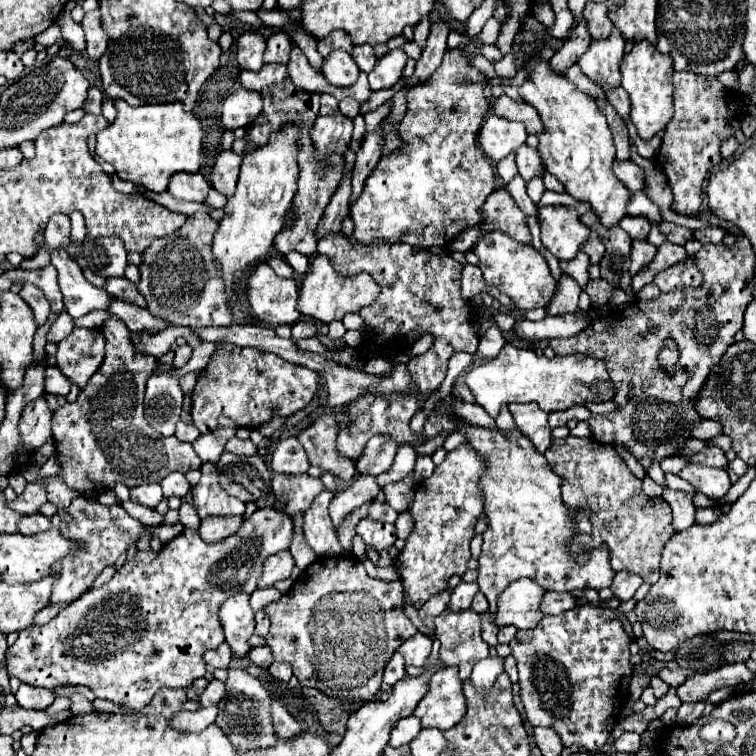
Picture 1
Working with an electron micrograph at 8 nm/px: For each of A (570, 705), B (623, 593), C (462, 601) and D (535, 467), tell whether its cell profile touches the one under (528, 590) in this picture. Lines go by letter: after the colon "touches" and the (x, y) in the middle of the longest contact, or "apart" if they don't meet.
A: touches (531, 628)
B: apart
C: apart
D: touches (512, 582)

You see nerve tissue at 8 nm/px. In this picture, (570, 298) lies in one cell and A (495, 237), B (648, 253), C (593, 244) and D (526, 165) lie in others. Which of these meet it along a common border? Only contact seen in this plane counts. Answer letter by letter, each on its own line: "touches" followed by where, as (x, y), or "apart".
A: touches (552, 296)
B: apart
C: apart
D: apart

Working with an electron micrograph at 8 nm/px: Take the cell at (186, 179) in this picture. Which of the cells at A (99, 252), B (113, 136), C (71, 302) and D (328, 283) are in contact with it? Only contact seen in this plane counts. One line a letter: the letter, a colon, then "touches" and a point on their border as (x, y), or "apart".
A: apart
B: touches (180, 172)
C: apart
D: apart

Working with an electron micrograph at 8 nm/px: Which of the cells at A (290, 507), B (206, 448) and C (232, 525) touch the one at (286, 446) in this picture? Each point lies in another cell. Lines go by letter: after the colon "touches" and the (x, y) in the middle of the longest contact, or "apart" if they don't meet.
A: touches (289, 473)
B: apart
C: apart

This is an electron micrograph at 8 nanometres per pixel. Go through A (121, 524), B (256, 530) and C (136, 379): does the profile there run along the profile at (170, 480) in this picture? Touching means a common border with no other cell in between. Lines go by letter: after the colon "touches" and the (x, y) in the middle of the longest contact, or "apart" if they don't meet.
A: apart
B: apart
C: touches (170, 472)

